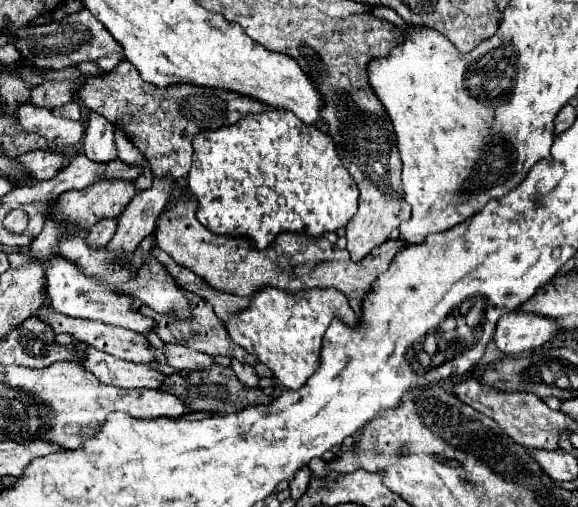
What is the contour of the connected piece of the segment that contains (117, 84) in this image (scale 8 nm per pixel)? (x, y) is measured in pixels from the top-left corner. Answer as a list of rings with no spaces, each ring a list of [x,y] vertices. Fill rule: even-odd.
[[[122,60],[112,72],[106,76],[86,78],[76,68],[66,70],[46,70],[44,76],[36,72],[32,66],[24,66],[16,72],[22,80],[32,86],[42,84],[44,80],[86,80],[80,88],[76,102],[86,106],[88,110],[104,116],[108,122],[120,126],[126,138],[142,152],[142,156],[150,162],[152,174],[158,178],[184,178],[190,170],[192,162],[192,138],[202,130],[218,130],[230,124],[236,124],[246,114],[258,114],[266,110],[266,104],[254,100],[250,96],[220,90],[220,88],[202,88],[194,84],[174,84],[166,88],[158,88],[140,78],[138,70],[128,60]]]

